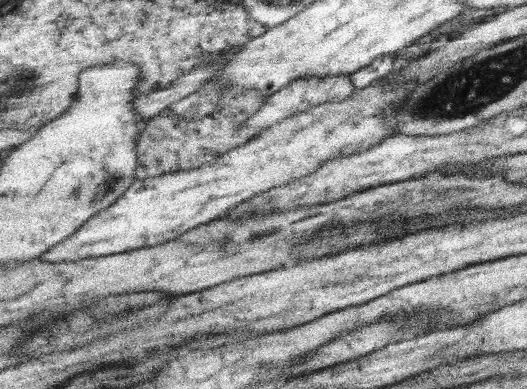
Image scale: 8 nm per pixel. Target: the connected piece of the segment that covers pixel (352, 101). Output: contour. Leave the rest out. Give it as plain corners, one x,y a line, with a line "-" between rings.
378,80
342,102
328,102
299,112
268,128
248,143
233,148
214,163
147,179
136,179
111,207
84,223
72,237
39,259
48,263
76,262
111,256
174,241
184,232
220,218
232,207
264,191
306,177
326,161
370,149
394,132
394,115
420,82

